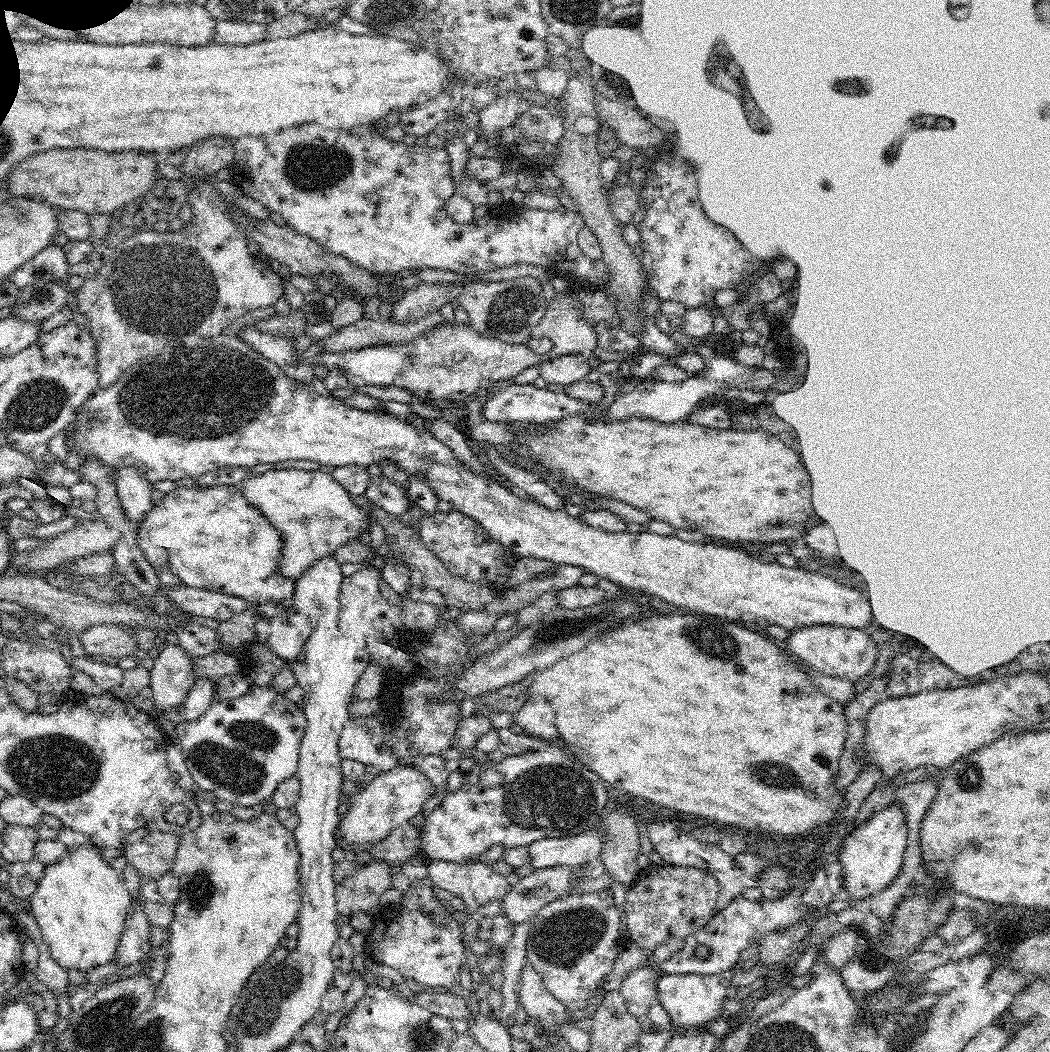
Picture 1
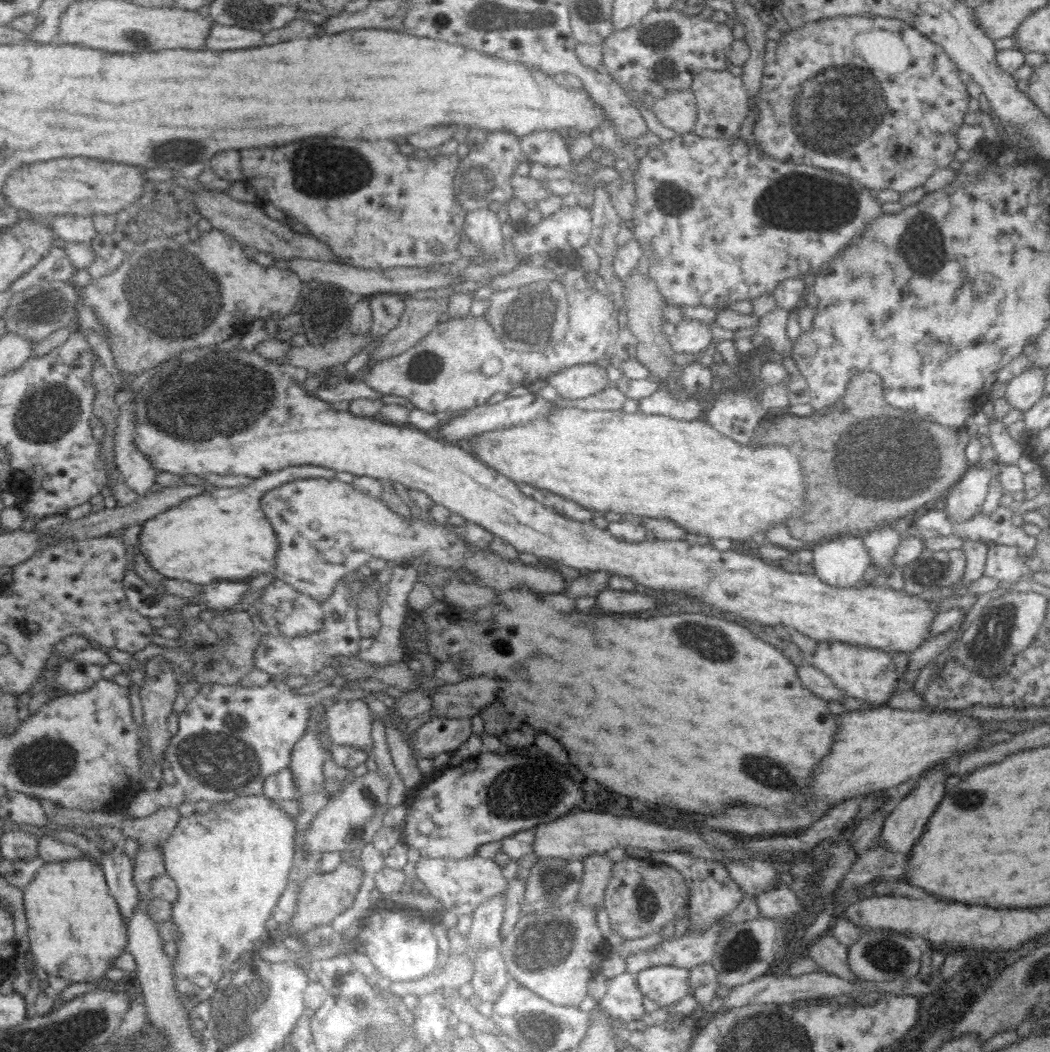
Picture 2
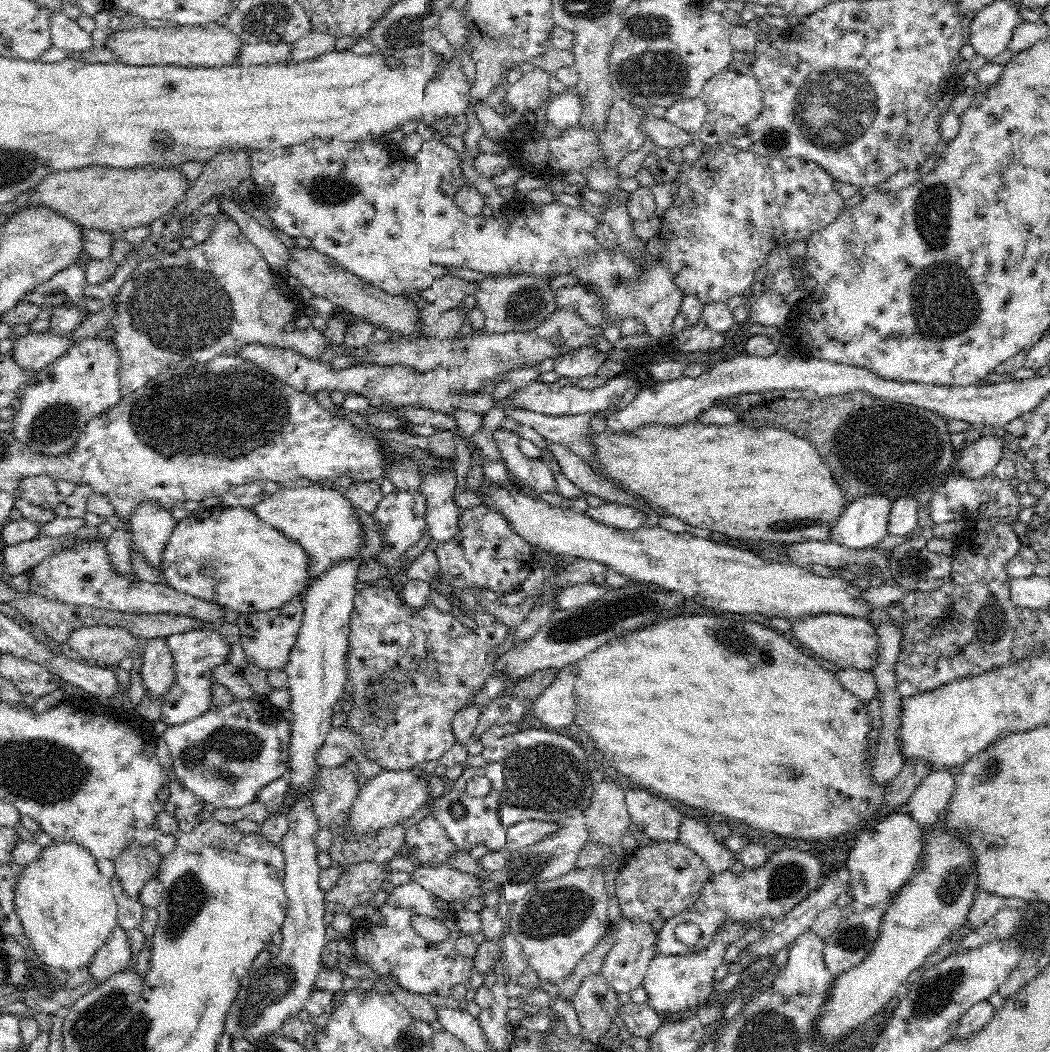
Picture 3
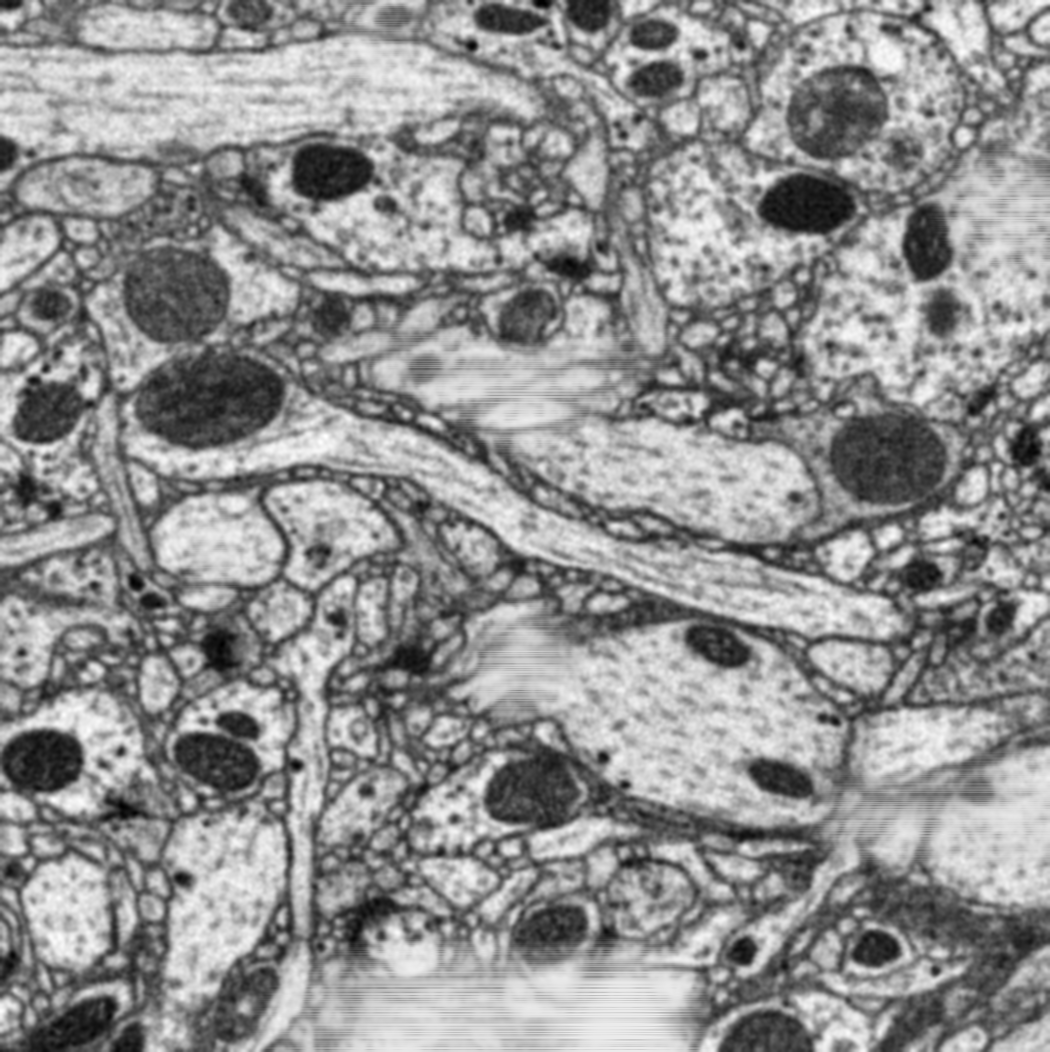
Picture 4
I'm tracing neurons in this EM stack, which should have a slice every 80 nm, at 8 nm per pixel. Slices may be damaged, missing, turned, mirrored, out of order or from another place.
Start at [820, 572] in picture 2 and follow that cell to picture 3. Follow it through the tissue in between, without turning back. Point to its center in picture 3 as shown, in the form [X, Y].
[866, 521]

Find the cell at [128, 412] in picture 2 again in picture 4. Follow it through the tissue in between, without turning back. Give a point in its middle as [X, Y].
[144, 483]

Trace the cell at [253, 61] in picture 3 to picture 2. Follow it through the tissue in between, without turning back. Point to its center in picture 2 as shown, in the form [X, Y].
[224, 38]

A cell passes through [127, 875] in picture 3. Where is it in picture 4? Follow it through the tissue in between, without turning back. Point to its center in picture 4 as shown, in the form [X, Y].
[146, 838]

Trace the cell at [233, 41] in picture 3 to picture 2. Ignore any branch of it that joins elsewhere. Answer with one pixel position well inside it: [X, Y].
[109, 25]

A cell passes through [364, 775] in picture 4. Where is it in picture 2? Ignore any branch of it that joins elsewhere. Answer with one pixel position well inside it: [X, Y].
[349, 823]

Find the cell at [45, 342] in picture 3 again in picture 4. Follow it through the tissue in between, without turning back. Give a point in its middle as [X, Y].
[18, 347]

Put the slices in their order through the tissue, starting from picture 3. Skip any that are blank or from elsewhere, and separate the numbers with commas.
3, 1, 4, 2

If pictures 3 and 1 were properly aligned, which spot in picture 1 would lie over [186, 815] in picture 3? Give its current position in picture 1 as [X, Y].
[199, 810]

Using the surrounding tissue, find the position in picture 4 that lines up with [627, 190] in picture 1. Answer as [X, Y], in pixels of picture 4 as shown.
[641, 197]

